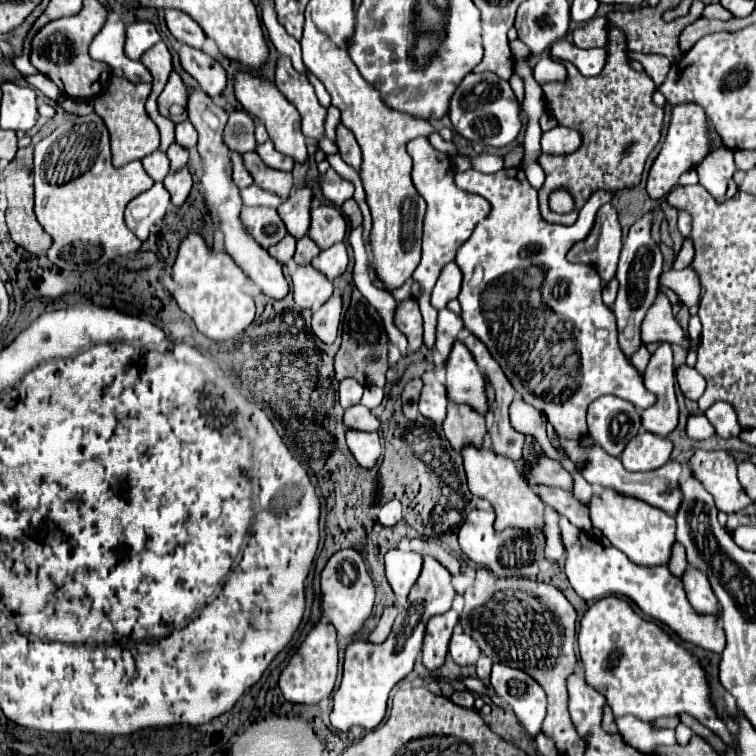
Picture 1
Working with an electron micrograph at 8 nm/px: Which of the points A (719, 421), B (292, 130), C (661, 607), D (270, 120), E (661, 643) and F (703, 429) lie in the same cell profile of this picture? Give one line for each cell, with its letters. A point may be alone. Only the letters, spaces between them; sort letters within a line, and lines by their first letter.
A
B D
C
E
F

